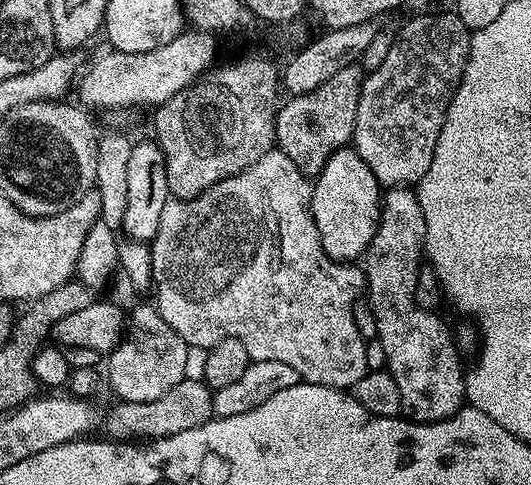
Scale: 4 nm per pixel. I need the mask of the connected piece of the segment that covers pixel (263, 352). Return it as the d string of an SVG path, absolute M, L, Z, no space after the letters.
M279 150L263 154L263 158L244 168L238 176L232 176L215 186L206 188L199 195L192 196L190 200L170 198L163 206L163 214L159 214L159 226L149 250L153 271L151 300L159 310L163 322L167 322L167 326L171 326L171 330L175 330L175 334L179 334L179 338L183 338L183 342L191 347L211 349L215 347L218 340L230 336L243 342L250 361L280 361L285 365L293 366L298 371L300 379L306 384L349 390L371 368L369 356L365 353L365 340L357 329L356 318L353 317L353 303L356 302L360 292L362 295L365 288L365 274L356 263L333 260L323 250L319 230L313 221L312 199L313 185L310 177L304 176L299 166L295 166L295 162L291 162L291 158L287 158L287 154Z

